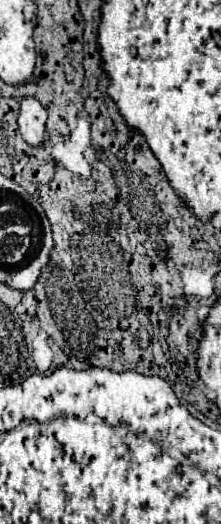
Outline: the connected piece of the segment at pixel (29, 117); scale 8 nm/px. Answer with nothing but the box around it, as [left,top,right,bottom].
[18,97,48,145]

